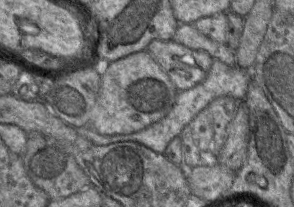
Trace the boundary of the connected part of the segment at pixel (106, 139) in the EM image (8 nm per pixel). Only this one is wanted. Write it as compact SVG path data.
M214 59L206 78L191 89L179 91L168 114L160 121L143 130L131 134L105 136L97 133L90 126L76 129L81 136L97 146L106 146L119 142L135 142L149 148L155 153L163 154L170 141L179 136L184 127L189 125L215 98L230 96L236 100L243 101L251 80L251 69L240 69L236 65L228 66L221 61Z

